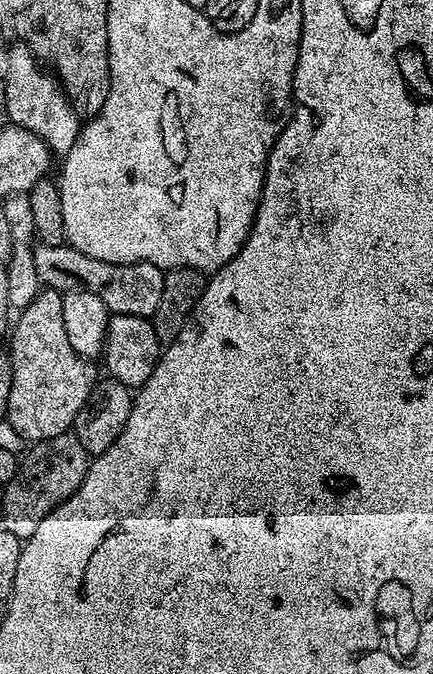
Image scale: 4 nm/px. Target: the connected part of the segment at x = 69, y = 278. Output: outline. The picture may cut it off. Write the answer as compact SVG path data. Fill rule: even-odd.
M67 242L58 246L37 243L33 250L33 258L41 285L54 288L61 294L69 290L98 294L98 298L102 298L102 302L112 314L134 314L150 318L158 310L165 269L156 264L102 262L90 254L82 254L82 250L71 248Z

